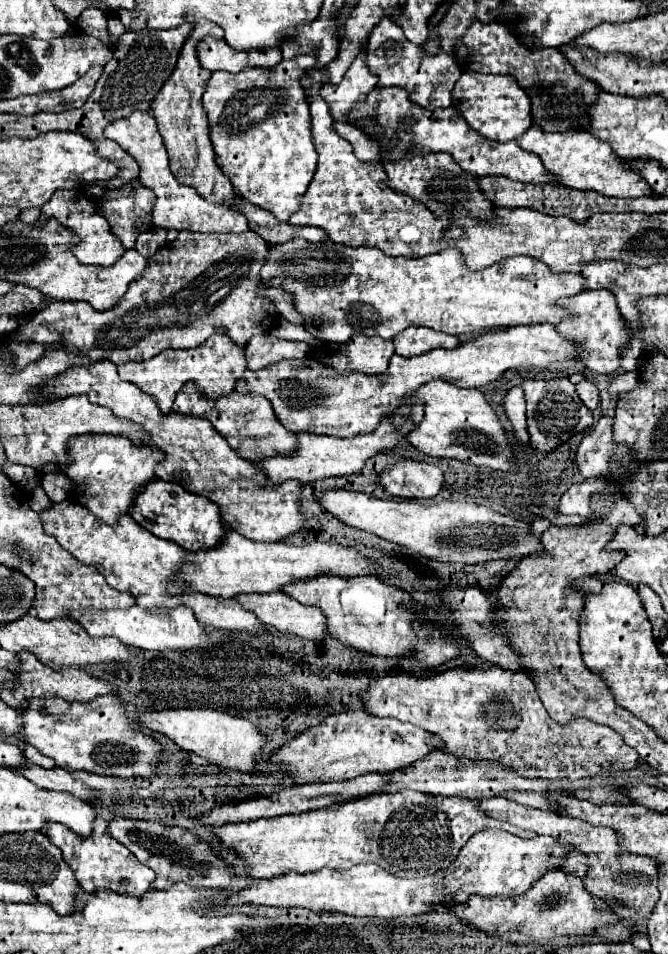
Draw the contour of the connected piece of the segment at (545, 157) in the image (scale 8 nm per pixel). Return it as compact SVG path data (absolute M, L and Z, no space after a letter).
M537 127L527 129L523 137L517 137L517 143L533 151L541 157L543 165L567 187L573 189L593 189L607 197L651 197L651 189L647 189L647 181L635 173L635 169L627 169L627 163L611 153L611 147L605 141L599 141L589 131L579 133L543 133Z

